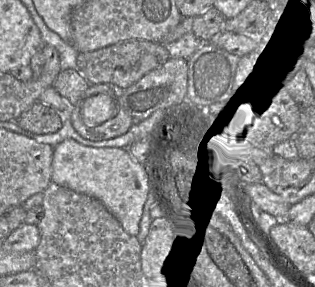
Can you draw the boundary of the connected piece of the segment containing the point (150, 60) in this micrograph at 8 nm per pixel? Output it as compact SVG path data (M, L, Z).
M130 39L89 52L80 52L77 69L91 84L113 84L123 89L136 83L143 75L163 65L170 58L164 45L144 39Z

